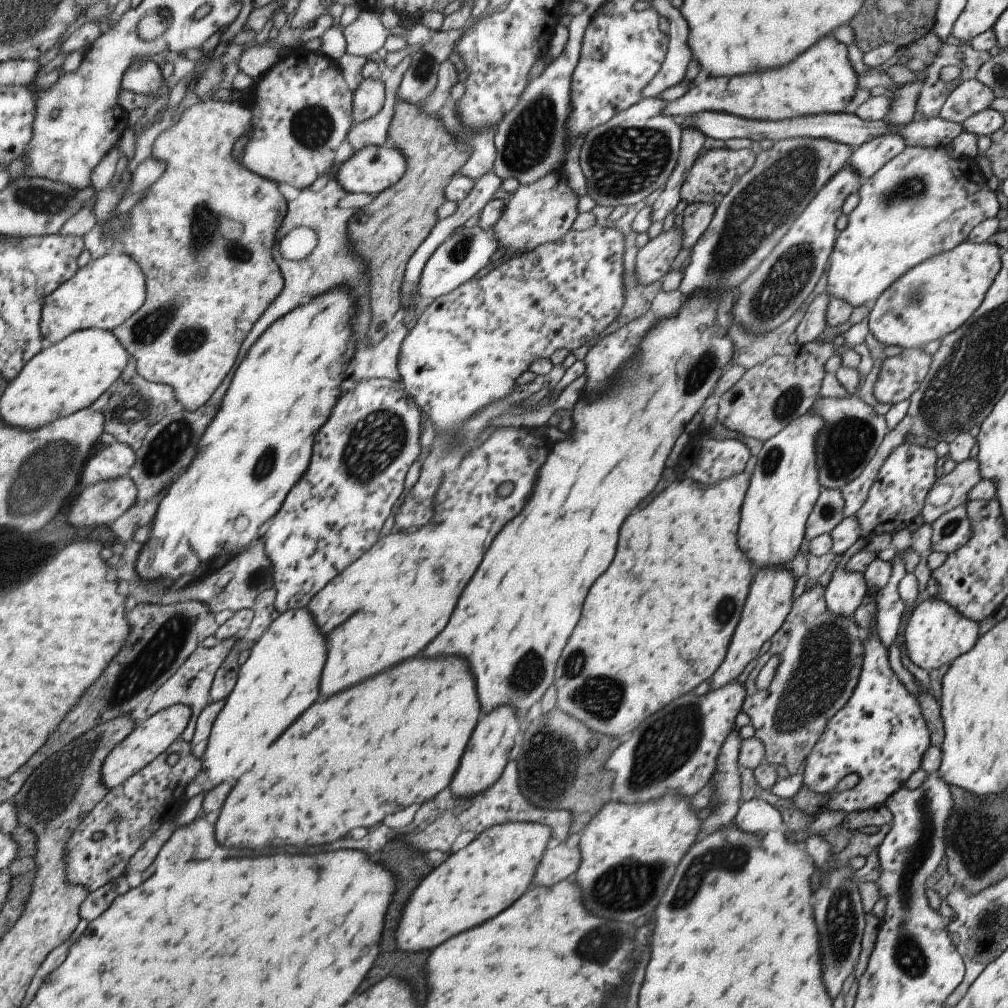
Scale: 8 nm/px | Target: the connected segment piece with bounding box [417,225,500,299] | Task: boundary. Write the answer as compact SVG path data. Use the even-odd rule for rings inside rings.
M482 226L470 228L460 227L442 244L438 245L434 254L428 258L418 282L417 292L426 298L437 299L439 296L452 292L456 287L474 278L482 268L488 265L493 254L500 248L494 238L494 230L482 230Z

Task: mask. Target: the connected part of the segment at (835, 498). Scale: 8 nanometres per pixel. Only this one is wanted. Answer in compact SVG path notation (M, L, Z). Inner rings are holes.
M822 488L806 523L806 542L821 534L831 533L842 520L844 520L844 496L841 489Z

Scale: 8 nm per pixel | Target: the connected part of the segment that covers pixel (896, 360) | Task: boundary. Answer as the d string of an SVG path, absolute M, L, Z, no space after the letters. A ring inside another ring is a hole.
M904 348L899 355L886 358L874 384L874 397L892 405L907 400L926 378L931 362L932 356L924 348Z

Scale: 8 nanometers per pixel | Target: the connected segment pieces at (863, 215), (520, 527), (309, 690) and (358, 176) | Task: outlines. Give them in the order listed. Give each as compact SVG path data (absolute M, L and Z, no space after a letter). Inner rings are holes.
M907 146L898 156L882 165L878 172L861 181L857 192L859 204L848 215L846 228L838 232L827 264L827 294L830 298L844 300L854 308L876 300L910 268L956 248L969 238L975 226L998 215L1001 206L995 191L986 186L986 180L978 176L976 168L970 168L970 160L950 157L946 152L947 146L929 150L922 146Z
M738 288L736 290L728 290L724 296L718 296L718 294L712 294L708 290L700 290L696 292L692 298L684 298L684 304L680 308L680 312L672 318L657 318L654 328L650 328L650 332L644 336L644 340L640 342L640 356L636 362L630 362L620 380L608 388L608 392L604 396L598 396L596 400L590 400L586 402L584 398L578 400L576 408L574 408L574 424L576 424L576 430L572 434L570 440L564 440L564 442L558 442L554 446L554 450L550 452L546 464L540 468L540 478L538 478L538 484L532 492L532 498L528 500L528 504L524 506L524 510L506 524L506 528L502 528L502 532L498 534L498 538L492 542L492 546L488 548L482 564L478 566L476 574L472 576L468 588L464 588L458 604L456 604L456 610L452 612L452 618L448 622L448 626L442 630L440 636L436 636L426 648L424 648L424 656L426 658L436 658L436 656L462 656L466 658L466 662L470 664L470 672L474 672L474 678L476 678L476 688L478 688L478 698L480 698L480 706L482 706L482 714L486 712L492 712L494 708L502 706L502 704L510 704L516 708L520 719L524 719L524 716L528 714L528 710L532 708L532 704L536 704L538 700L541 700L546 690L550 688L553 683L555 674L554 668L556 668L556 660L562 652L562 648L566 646L566 640L570 638L574 626L578 624L580 620L580 612L582 612L582 602L586 600L586 594L590 590L590 586L596 582L598 576L604 574L604 570L612 564L614 560L614 554L616 554L616 542L618 542L618 532L620 532L620 526L624 524L624 520L628 518L628 514L642 502L646 500L652 490L656 488L656 484L660 482L660 476L664 472L664 462L670 454L670 450L674 448L676 440L687 424L692 420L696 413L700 413L700 409L704 405L704 402L712 396L714 389L717 386L722 374L729 368L730 360L734 358L734 340L730 340L728 332L730 332L730 326L735 323L734 316L731 316L732 306L736 304L738 300Z
M298 608L279 613L258 642L250 646L251 654L242 664L236 684L213 722L208 748L200 757L202 772L189 781L186 801L210 792L216 784L234 784L242 774L248 774L256 756L262 756L266 748L318 700L320 672L326 660L324 638L326 635L322 636L308 608Z
M392 144L368 145L349 158L336 180L346 193L380 194L406 172L406 156Z

